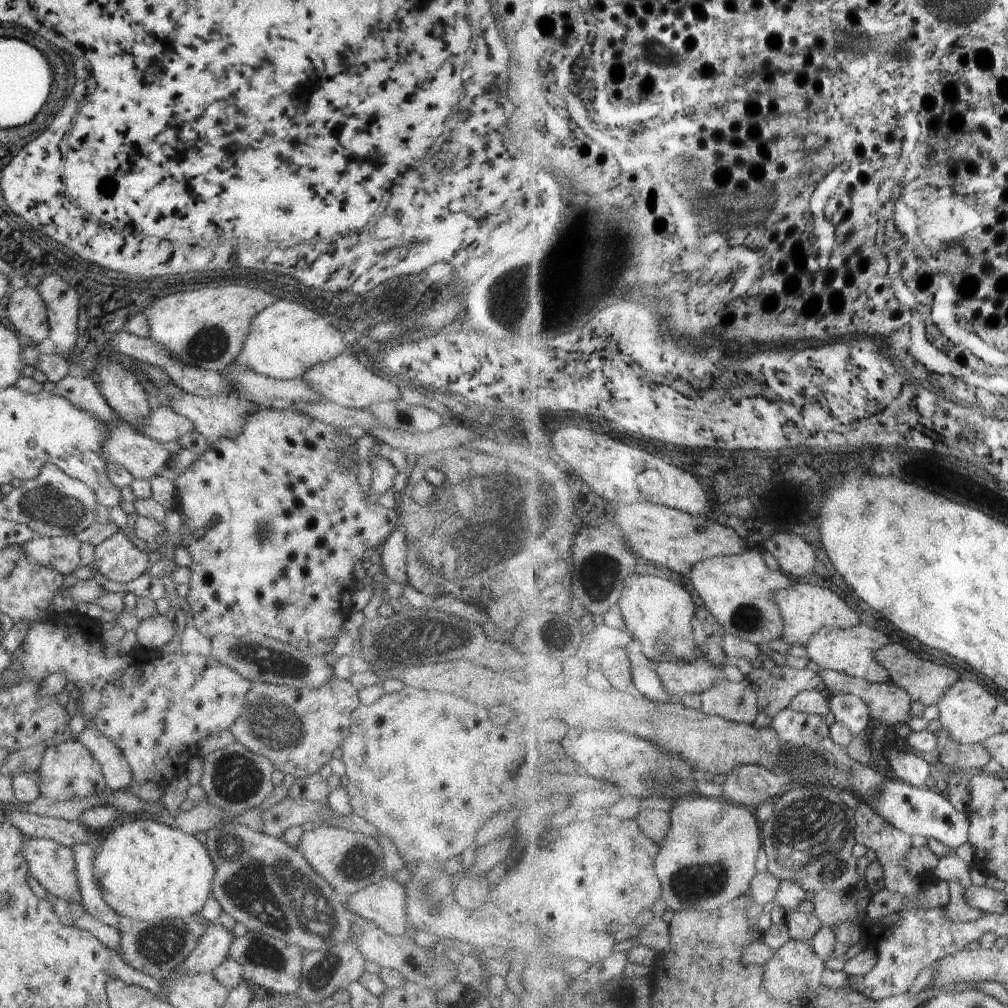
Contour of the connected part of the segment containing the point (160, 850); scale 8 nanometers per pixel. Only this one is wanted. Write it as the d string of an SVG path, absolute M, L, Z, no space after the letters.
M153 819L134 821L113 826L102 833L100 848L94 850L94 876L102 894L102 900L118 915L140 921L152 922L190 917L200 914L211 895L212 880L217 866L212 862L205 844L194 835L186 834L177 827L158 823Z

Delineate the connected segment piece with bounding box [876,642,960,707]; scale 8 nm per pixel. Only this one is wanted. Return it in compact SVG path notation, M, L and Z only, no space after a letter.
M888 643L884 648L876 651L877 660L880 664L886 665L889 668L893 682L908 690L914 700L919 700L925 706L939 704L946 696L948 688L952 688L960 680L960 672L950 668L950 666L938 666L932 662L926 662L922 658L918 658L914 652L908 650L904 644Z

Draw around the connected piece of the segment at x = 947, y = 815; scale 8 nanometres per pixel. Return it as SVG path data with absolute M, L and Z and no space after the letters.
M892 774L887 775L884 790L873 802L873 807L886 817L894 826L906 831L912 836L925 836L927 839L935 838L949 848L960 848L962 844L970 841L970 817L961 813L954 804L936 788L917 787L906 784L901 778Z

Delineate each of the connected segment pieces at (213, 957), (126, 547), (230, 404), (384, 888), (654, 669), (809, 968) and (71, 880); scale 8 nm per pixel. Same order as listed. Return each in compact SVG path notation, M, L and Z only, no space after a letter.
M209 923L206 934L198 940L192 954L175 971L194 974L213 973L229 956L229 948L234 937L233 932L224 928L222 924Z
M120 530L111 535L108 539L95 546L94 560L100 576L106 576L106 579L114 580L114 582L129 583L136 580L139 576L146 573L152 558L143 550L141 546L137 546L129 540L129 538Z
M183 391L182 394L176 394L176 397L172 396L172 402L170 402L168 408L172 412L188 418L194 424L196 432L202 434L208 441L214 441L218 438L230 438L230 436L234 438L234 436L238 436L244 424L243 417L248 416L254 410L258 410L261 406L256 406L252 402L246 402L246 400L238 398L238 396L232 396L232 394L228 393L204 398Z
M384 877L380 882L342 899L350 915L366 918L386 934L406 930L406 899L401 882Z
M635 640L628 646L628 649L634 668L634 682L636 682L638 691L654 702L662 702L662 704L671 702L672 696L662 684L657 663L644 652L642 642Z
M790 939L790 942L783 946L766 963L765 988L776 1000L805 1000L812 996L816 990L820 990L822 976L826 972L825 960L818 954L812 942L804 942Z
M32 838L24 842L29 871L38 883L59 899L62 908L70 902L81 904L82 898L71 847L50 839Z

